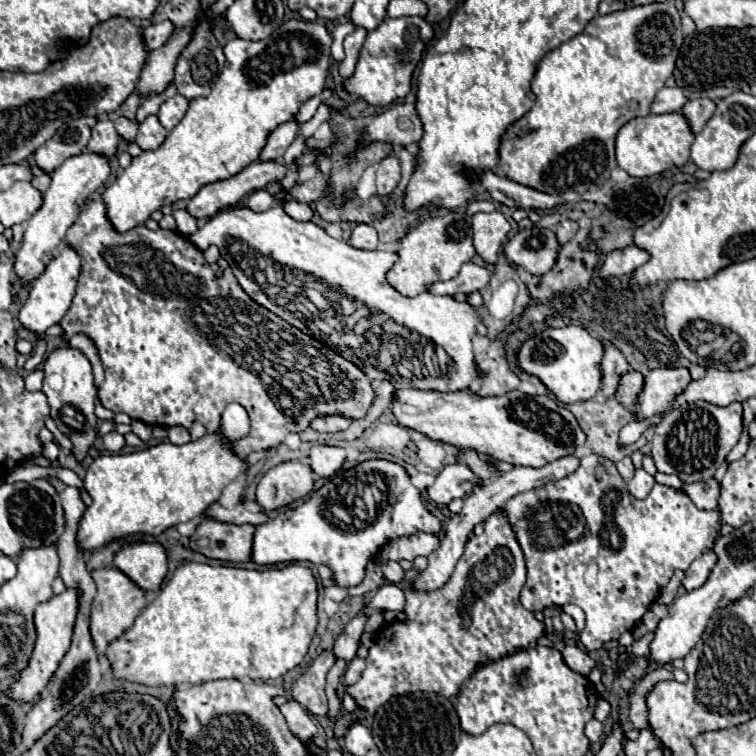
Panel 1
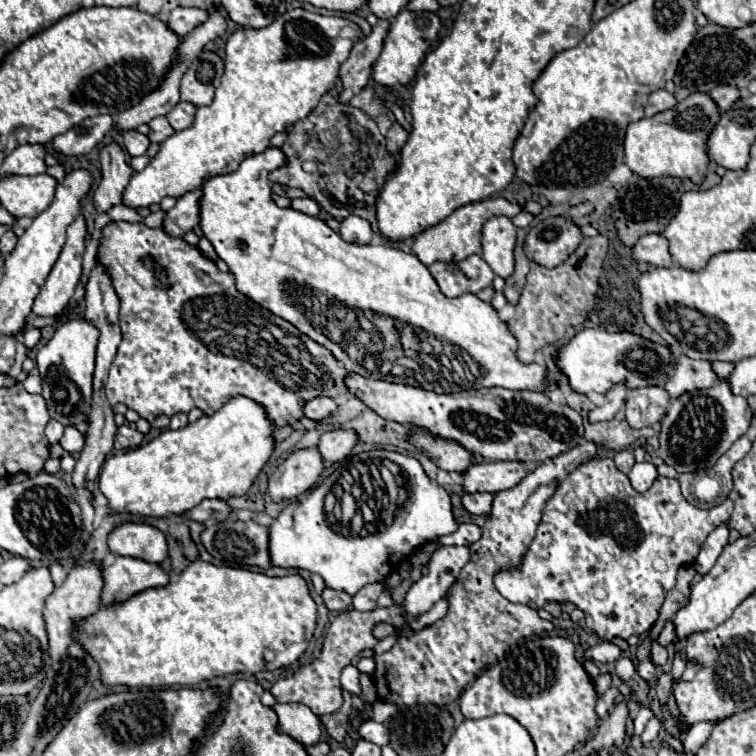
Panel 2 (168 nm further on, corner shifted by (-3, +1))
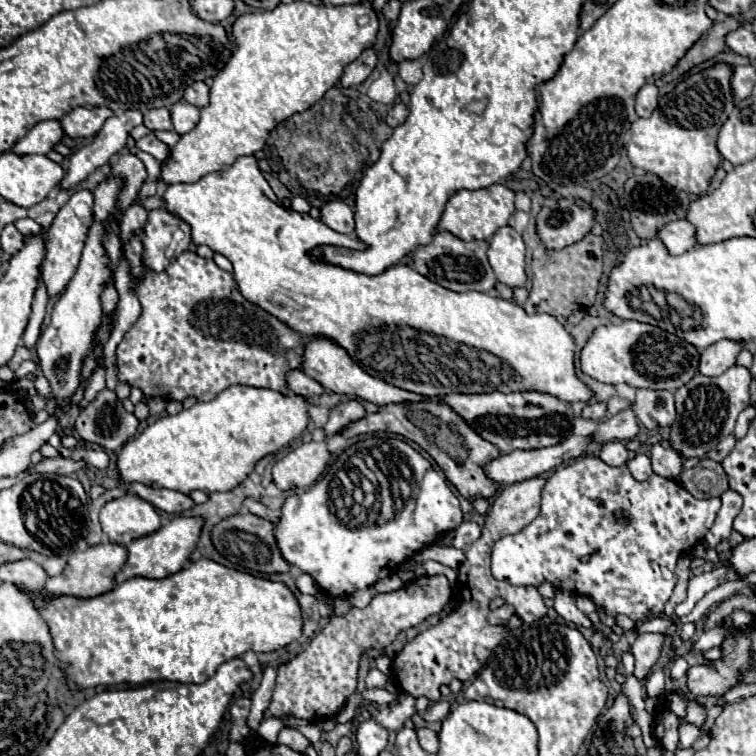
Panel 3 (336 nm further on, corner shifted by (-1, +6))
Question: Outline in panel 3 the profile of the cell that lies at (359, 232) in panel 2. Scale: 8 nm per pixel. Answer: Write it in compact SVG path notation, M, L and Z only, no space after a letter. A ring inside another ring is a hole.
M339 200L327 202L321 206L321 222L325 222L331 230L339 232L339 234L347 234L353 236L355 234L355 218L353 218L353 210Z

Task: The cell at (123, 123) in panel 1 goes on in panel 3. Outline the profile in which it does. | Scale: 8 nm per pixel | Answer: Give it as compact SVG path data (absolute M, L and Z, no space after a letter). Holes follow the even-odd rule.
M147 134L141 140L137 140L137 148L143 150L143 152L147 152L147 154L151 154L159 164L167 162L167 158L171 154L171 148L167 144L163 144L161 140L157 140L155 134Z

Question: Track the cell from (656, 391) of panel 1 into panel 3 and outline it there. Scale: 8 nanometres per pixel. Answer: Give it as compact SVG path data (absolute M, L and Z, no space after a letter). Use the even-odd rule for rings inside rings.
M727 340L707 346L705 350L701 350L699 372L705 376L723 374L727 368L735 364L735 358L743 348L745 348L745 342L727 342Z

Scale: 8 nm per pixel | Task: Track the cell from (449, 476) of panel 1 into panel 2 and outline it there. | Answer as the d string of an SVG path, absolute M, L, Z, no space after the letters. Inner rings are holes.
M489 461L483 465L471 465L461 475L461 495L499 493L515 487L523 477L523 465L517 461Z

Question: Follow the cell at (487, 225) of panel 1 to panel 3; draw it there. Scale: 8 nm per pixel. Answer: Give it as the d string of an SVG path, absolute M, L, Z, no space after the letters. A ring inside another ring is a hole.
M503 226L495 232L487 256L501 284L509 288L525 286L525 244L521 234L517 234L511 226Z

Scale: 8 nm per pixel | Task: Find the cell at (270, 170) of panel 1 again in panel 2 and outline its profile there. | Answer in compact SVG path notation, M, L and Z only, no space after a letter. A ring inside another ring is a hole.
M201 189L185 193L183 197L177 199L177 205L167 211L165 227L163 227L165 233L173 237L181 237L185 231L193 229L199 223L201 211L197 211L197 199L201 199Z

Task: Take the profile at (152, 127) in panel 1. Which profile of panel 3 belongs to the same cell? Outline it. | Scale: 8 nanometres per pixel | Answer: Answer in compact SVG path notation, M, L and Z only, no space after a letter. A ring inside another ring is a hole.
M155 108L155 110L149 110L143 118L143 124L149 128L149 130L173 130L173 124L171 124L171 114L167 108Z

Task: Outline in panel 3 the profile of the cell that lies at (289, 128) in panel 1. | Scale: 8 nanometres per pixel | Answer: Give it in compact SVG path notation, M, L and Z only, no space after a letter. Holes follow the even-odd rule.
M253 156L237 158L235 164L223 172L205 174L201 180L193 184L169 184L163 194L165 210L173 216L181 218L191 228L191 240L195 246L209 246L213 252L223 254L235 268L233 276L241 290L241 294L255 306L267 310L281 322L287 322L291 330L311 338L315 334L333 338L337 344L345 348L349 355L357 360L356 350L359 336L367 326L411 326L415 330L423 330L435 336L443 336L453 342L463 342L477 350L491 352L503 358L514 370L514 376L507 385L498 388L503 393L535 390L547 392L561 402L589 402L593 392L587 384L583 384L575 374L575 340L569 330L551 314L527 314L519 304L493 298L483 292L451 292L443 286L427 280L411 266L391 266L379 276L365 276L351 270L343 270L339 266L331 266L325 262L317 262L309 258L309 250L323 244L335 244L345 248L363 250L363 242L355 236L345 236L321 220L313 220L309 214L299 214L291 208L283 208L277 204L273 190L267 180L261 176L257 160Z

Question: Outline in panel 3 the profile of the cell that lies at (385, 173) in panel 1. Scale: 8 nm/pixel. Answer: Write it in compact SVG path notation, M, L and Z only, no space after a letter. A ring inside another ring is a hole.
M397 102L397 104L395 104L395 106L391 106L391 110L387 112L385 122L387 122L391 128L395 128L395 126L399 126L399 124L403 124L403 122L405 122L407 114L409 114L407 106L405 106L403 102Z

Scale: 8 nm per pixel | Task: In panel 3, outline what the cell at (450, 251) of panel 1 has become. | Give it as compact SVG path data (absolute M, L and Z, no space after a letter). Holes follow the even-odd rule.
M491 184L479 190L459 190L447 202L447 208L441 216L437 230L447 230L461 240L489 240L495 234L495 230L507 226L511 214L515 212L513 200L515 192L503 184Z

